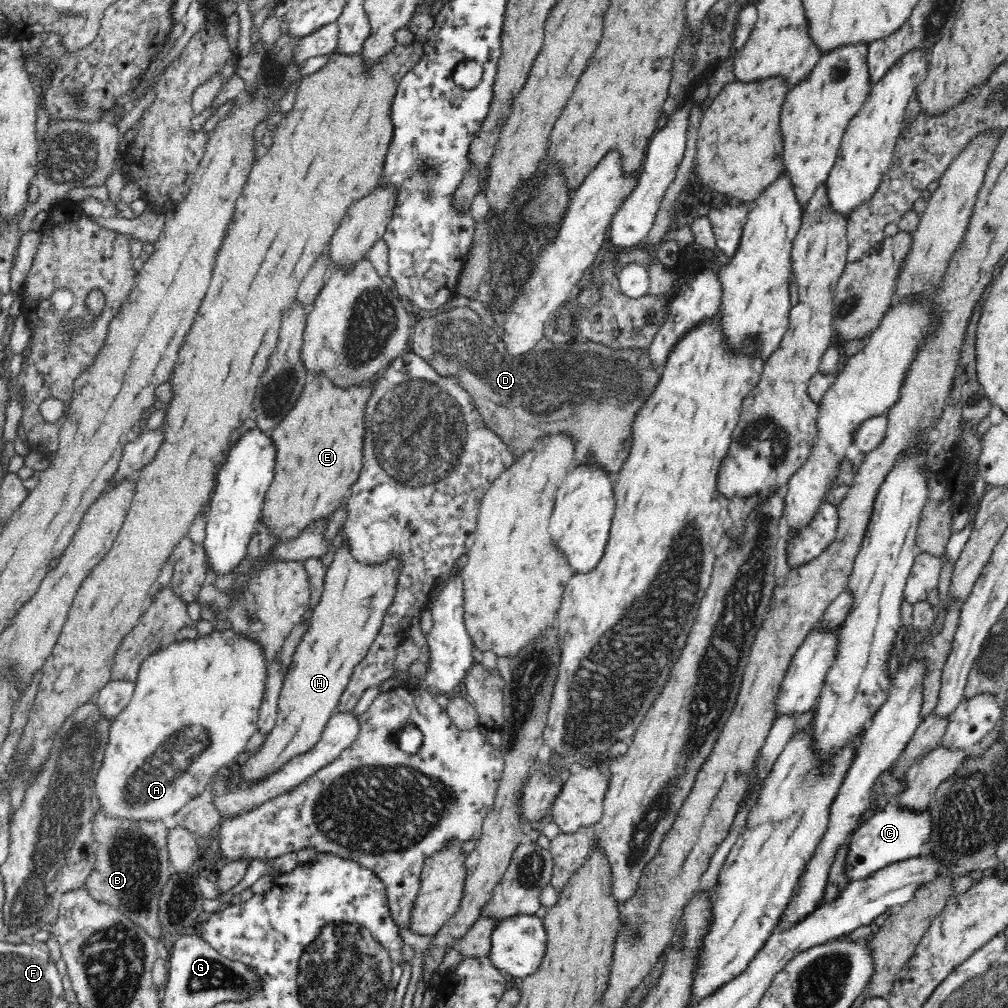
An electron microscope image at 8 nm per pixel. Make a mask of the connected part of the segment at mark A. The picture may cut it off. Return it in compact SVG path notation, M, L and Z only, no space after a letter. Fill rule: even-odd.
M231 629L222 632L214 630L206 638L198 637L197 640L174 643L168 646L167 649L156 652L156 654L146 658L140 665L137 679L134 682L134 692L130 696L128 704L110 720L110 726L108 726L108 740L104 744L102 762L100 762L100 768L94 774L94 798L98 800L100 814L106 816L106 819L128 821L132 825L155 822L168 823L171 822L172 816L178 813L193 798L208 794L216 774L234 765L245 752L248 740L258 729L257 720L260 702L262 702L264 678L266 678L265 667L264 657L262 657L258 646L232 633Z

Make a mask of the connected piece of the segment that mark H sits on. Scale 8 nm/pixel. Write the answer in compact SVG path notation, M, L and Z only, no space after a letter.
M340 547L325 574L322 595L313 610L310 626L291 661L277 702L274 726L265 733L258 750L250 752L238 768L238 786L260 786L280 772L295 756L314 748L332 714L338 710L352 668L368 652L392 602L396 582L396 561L387 565L364 565Z

